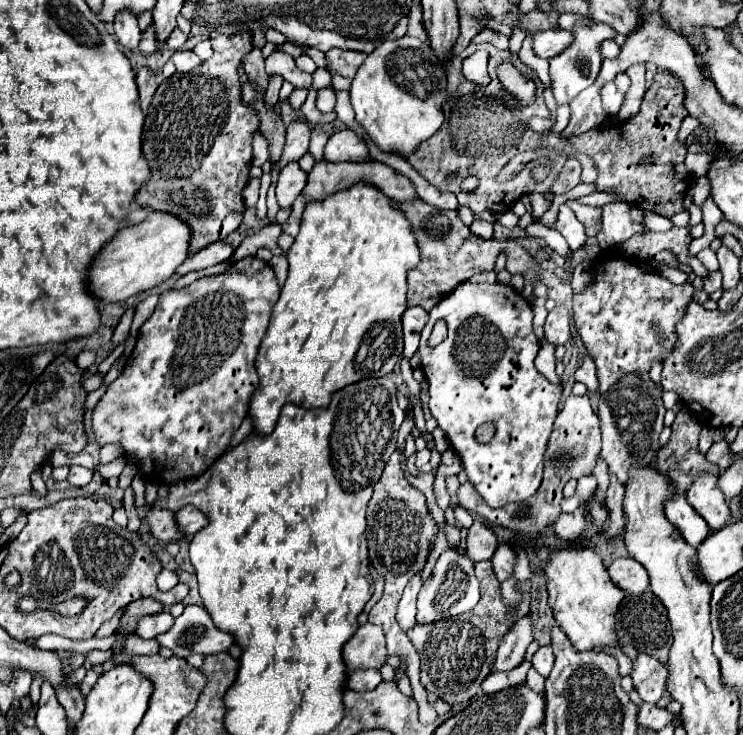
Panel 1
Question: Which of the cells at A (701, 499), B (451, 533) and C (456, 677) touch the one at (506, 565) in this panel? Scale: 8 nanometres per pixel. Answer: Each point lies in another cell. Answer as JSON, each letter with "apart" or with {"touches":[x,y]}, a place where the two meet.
{"A":"apart","B":"apart","C":{"touches":[493,571]}}

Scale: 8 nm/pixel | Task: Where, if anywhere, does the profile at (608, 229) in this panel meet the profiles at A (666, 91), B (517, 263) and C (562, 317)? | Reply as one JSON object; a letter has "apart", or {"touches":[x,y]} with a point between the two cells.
{"A":{"touches":[628,203]},"B":"apart","C":"apart"}

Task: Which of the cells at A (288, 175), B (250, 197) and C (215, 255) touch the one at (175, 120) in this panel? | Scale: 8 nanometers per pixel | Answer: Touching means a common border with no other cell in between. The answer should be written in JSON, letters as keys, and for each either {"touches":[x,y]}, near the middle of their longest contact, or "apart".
{"A":"apart","B":{"touches":[243,195]},"C":{"touches":[207,244]}}

